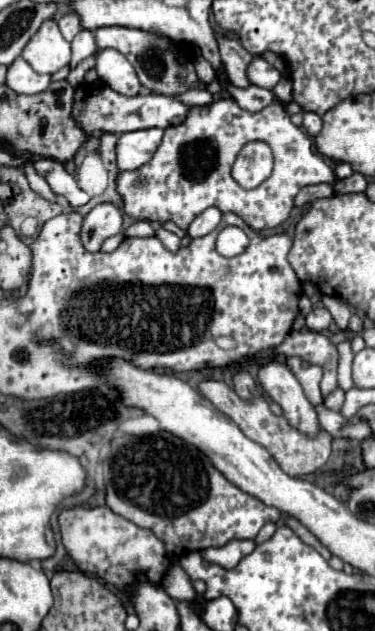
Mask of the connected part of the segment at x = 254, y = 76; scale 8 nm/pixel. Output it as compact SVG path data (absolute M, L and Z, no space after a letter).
M256 56L252 60L252 64L248 66L248 80L254 84L254 86L260 86L260 88L274 88L278 82L280 82L282 74L270 66L264 58Z

